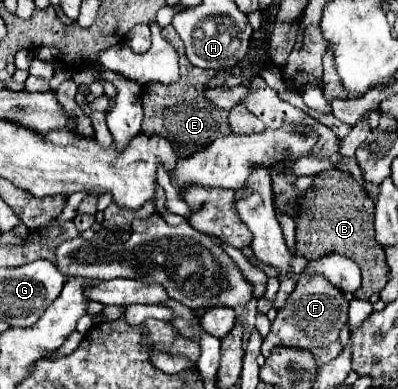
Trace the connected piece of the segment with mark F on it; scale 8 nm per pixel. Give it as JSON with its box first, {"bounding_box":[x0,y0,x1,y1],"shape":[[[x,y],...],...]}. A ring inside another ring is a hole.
{"bounding_box":[261,275,349,357],"shape":[[[301,275],[293,293],[287,299],[287,305],[277,313],[269,335],[263,341],[261,353],[267,357],[273,347],[295,347],[313,351],[315,347],[325,347],[339,339],[339,331],[347,325],[349,301],[343,297],[341,289],[333,287],[321,275]]]}

